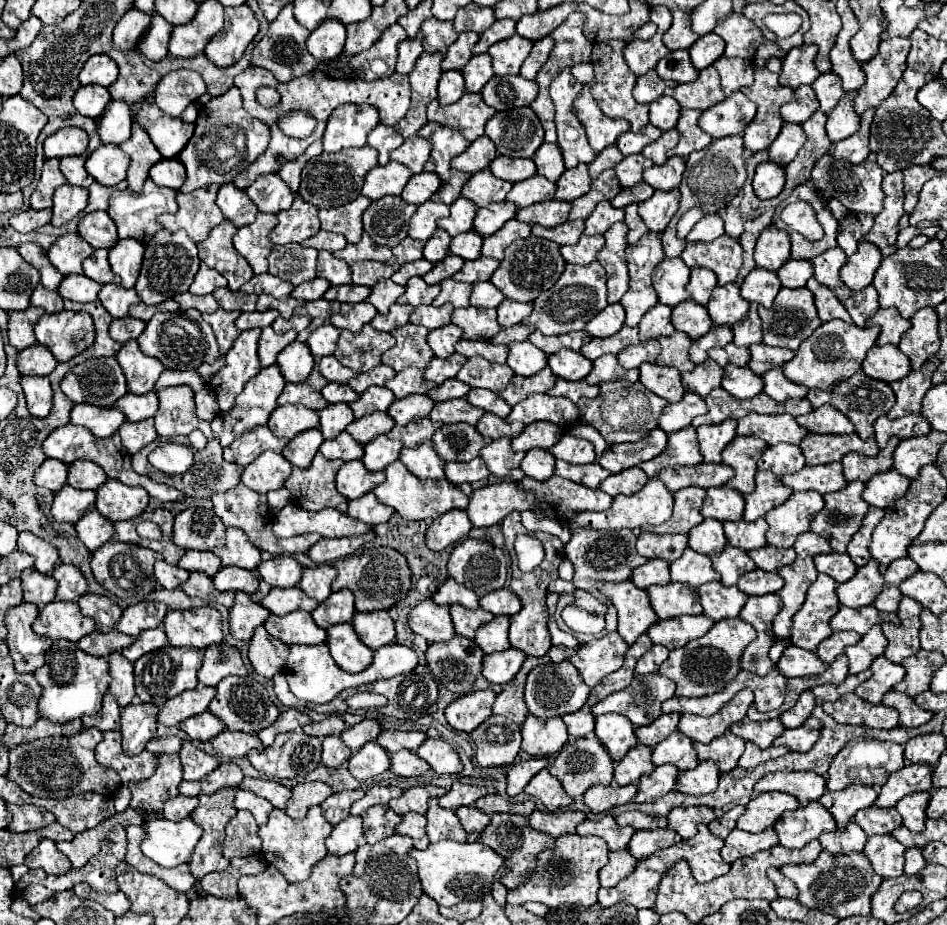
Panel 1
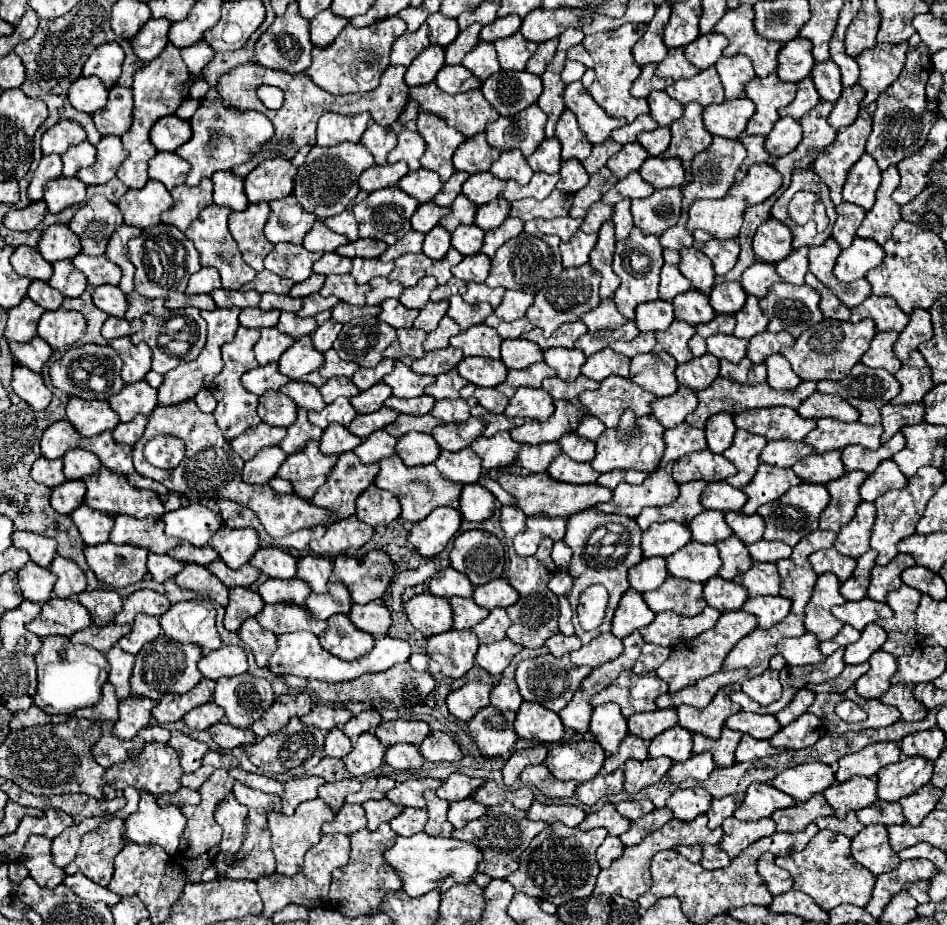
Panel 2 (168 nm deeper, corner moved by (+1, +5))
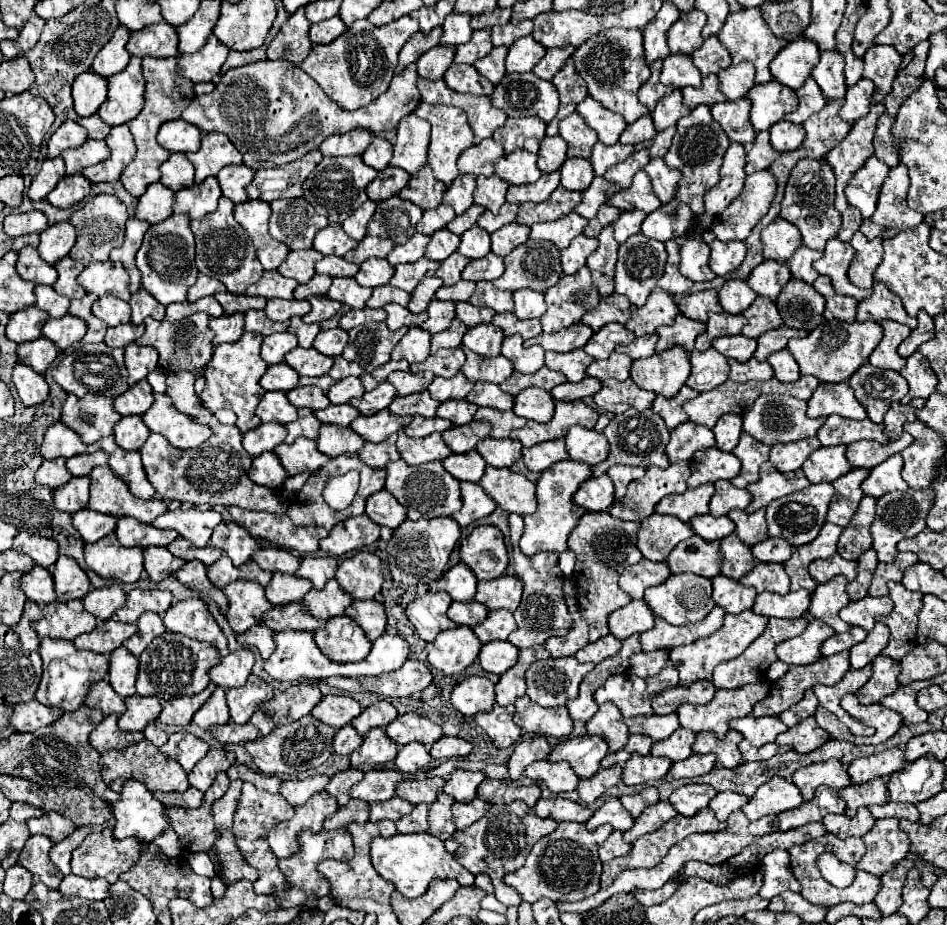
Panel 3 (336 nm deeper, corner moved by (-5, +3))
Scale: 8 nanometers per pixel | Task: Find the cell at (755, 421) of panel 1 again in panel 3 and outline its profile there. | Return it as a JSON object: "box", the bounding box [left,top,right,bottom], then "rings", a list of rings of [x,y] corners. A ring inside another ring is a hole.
{"box":[743,395,825,445],"rings":[[[759,395],[759,399],[743,417],[743,429],[749,435],[753,435],[757,441],[763,441],[767,445],[791,443],[791,441],[815,437],[817,429],[825,423],[825,419],[809,419],[805,415],[805,409],[807,409],[807,401],[799,401],[789,395]]]}

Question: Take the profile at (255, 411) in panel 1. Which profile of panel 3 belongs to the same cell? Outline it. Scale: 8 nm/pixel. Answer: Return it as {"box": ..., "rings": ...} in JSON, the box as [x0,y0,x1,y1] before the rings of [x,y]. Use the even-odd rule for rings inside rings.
{"box":[261,363,299,391],"rings":[[[277,363],[267,369],[267,373],[261,377],[261,387],[265,391],[291,391],[299,381],[299,375],[287,365],[287,363]]]}

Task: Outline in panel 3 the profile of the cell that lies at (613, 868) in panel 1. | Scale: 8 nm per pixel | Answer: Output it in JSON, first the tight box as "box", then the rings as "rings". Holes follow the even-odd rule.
{"box":[599,831,631,863],"rings":[[[613,831],[613,833],[609,835],[609,839],[599,847],[599,857],[601,857],[603,863],[605,863],[605,861],[611,861],[611,859],[615,859],[615,857],[619,857],[619,855],[627,855],[627,853],[631,851],[631,845],[627,845],[621,837],[623,837],[623,835],[621,835],[619,831]]]}

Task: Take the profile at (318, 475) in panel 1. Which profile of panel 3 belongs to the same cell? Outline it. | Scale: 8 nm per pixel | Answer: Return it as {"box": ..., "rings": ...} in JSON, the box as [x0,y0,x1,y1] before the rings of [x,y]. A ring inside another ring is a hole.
{"box":[275,437,329,475],"rings":[[[299,437],[291,445],[281,443],[275,449],[275,455],[281,459],[281,465],[287,469],[289,475],[297,475],[303,471],[317,471],[329,461],[329,457],[317,449],[315,439],[307,437]]]}

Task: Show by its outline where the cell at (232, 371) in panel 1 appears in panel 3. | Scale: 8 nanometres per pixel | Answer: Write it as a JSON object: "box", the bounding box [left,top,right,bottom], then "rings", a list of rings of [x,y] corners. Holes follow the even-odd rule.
{"box":[201,333,267,433],"rings":[[[245,333],[237,343],[219,345],[213,353],[213,361],[205,371],[205,391],[201,393],[203,405],[213,413],[215,409],[231,409],[237,415],[237,427],[241,433],[247,433],[261,425],[255,409],[259,405],[261,395],[265,393],[259,385],[261,375],[267,371],[267,363],[259,357],[259,349],[263,343],[261,333]]]}

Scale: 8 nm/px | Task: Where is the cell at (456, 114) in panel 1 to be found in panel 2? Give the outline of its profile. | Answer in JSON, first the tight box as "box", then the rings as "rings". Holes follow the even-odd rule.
{"box":[411,81,499,137],"rings":[[[431,81],[427,85],[413,87],[411,97],[419,103],[421,109],[427,109],[443,117],[451,127],[459,129],[465,137],[481,133],[489,123],[493,123],[499,117],[499,113],[487,103],[479,89],[449,95]]]}

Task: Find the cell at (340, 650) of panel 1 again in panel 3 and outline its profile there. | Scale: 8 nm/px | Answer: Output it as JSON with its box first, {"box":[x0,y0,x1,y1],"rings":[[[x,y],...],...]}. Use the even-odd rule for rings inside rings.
{"box":[315,615,371,663],"rings":[[[347,615],[329,619],[323,629],[315,631],[315,643],[323,655],[337,663],[361,661],[369,655],[371,641],[363,629]]]}

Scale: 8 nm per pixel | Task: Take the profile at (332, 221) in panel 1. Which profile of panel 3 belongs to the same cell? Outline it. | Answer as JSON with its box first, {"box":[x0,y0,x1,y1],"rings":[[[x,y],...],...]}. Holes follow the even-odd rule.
{"box":[341,201,377,241],"rings":[[[365,201],[359,209],[355,209],[355,211],[347,217],[347,221],[343,221],[343,223],[341,223],[343,231],[345,231],[349,237],[353,237],[353,239],[361,241],[361,239],[365,237],[367,221],[371,219],[371,215],[373,215],[375,207],[377,207],[377,203],[375,203],[375,201]]]}

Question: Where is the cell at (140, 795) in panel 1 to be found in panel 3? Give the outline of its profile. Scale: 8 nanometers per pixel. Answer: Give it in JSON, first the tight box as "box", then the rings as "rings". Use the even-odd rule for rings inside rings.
{"box":[101,739,189,793],"rings":[[[143,739],[127,749],[121,751],[107,751],[101,755],[101,775],[103,781],[113,789],[113,791],[123,791],[123,785],[131,779],[141,781],[151,793],[153,791],[187,791],[189,783],[187,783],[187,773],[183,771],[183,767],[179,765],[177,759],[167,759],[167,755],[163,755],[151,741]]]}

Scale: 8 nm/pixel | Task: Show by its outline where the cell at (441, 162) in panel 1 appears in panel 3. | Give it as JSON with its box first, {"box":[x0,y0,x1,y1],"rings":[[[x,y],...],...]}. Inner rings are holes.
{"box":[415,103,473,187],"rings":[[[421,103],[415,109],[415,115],[421,119],[427,119],[431,123],[431,143],[429,143],[429,167],[433,169],[435,177],[439,181],[443,181],[447,187],[451,185],[451,181],[459,175],[457,171],[457,157],[461,155],[463,149],[473,145],[473,131],[467,123],[467,115],[463,115],[463,111],[459,111],[457,107],[447,107],[447,105],[429,105],[429,103]]]}

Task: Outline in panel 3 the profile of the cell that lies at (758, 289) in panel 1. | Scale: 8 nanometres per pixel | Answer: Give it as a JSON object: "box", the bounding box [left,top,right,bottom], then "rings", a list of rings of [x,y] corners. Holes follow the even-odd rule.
{"box":[747,261,791,299],"rings":[[[763,261],[761,265],[757,265],[749,279],[747,279],[747,285],[757,293],[757,295],[763,295],[763,297],[769,297],[769,299],[777,299],[779,291],[787,285],[787,281],[791,279],[791,273],[787,269],[785,263],[775,263],[775,261]]]}

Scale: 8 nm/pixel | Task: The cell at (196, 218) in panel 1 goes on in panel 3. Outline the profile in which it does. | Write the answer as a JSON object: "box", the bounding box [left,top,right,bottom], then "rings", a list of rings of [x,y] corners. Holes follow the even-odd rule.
{"box":[173,177,221,221],"rings":[[[217,177],[205,179],[199,185],[185,187],[175,193],[173,215],[189,215],[191,221],[203,219],[203,215],[215,211],[219,197],[221,197],[221,187],[217,183]]]}

